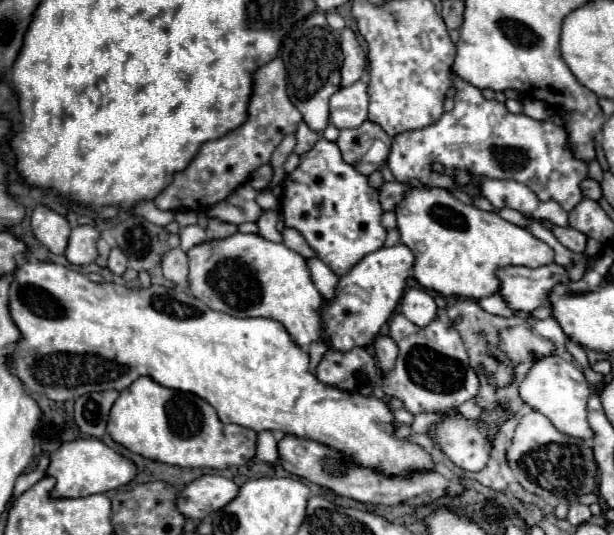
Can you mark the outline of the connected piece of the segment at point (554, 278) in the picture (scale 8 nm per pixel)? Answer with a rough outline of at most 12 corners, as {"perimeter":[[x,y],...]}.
{"perimeter":[[508,266],[500,296],[518,312],[546,304],[564,270]]}

